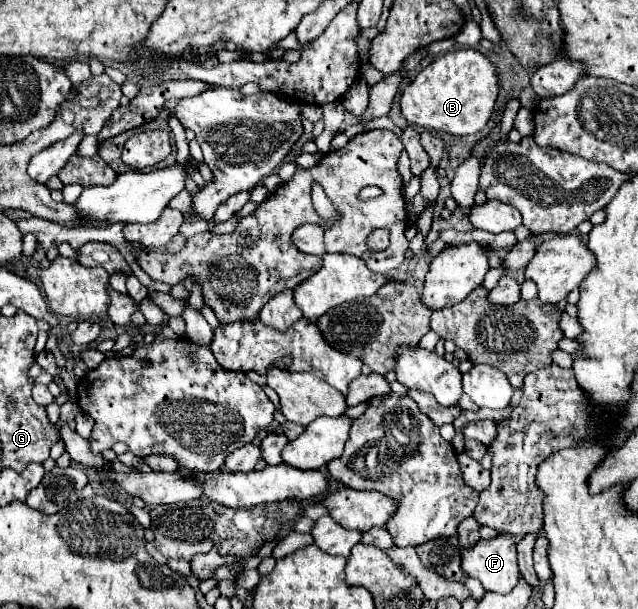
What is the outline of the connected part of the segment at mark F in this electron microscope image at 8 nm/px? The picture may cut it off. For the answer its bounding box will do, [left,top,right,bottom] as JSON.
[462,535,520,593]

